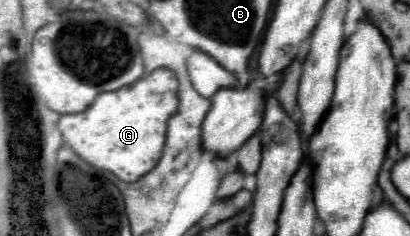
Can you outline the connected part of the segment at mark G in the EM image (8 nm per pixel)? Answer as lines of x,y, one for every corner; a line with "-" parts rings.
158,69
130,87
98,95
94,105
76,115
62,115
58,129
66,145
96,169
114,173
118,179
132,183
158,163
166,139
166,119
178,103
178,81
170,71

